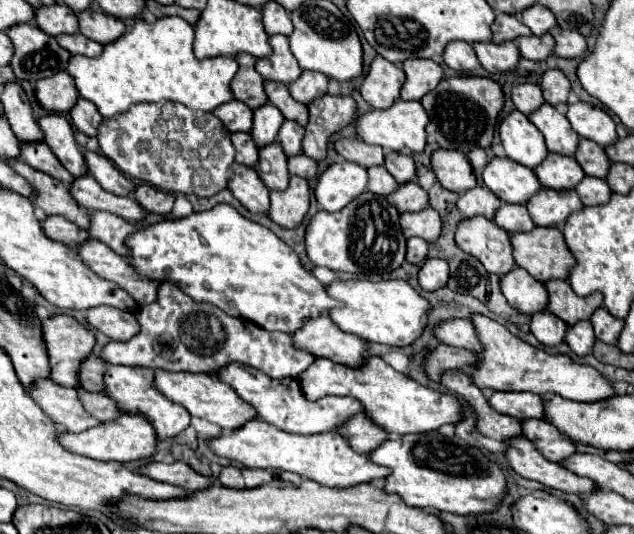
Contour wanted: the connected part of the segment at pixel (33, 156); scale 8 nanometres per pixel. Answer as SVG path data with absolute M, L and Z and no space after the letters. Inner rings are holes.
M22 143L20 147L22 147L20 159L24 163L34 167L36 171L52 175L54 179L58 179L58 181L62 181L64 185L70 187L74 177L68 175L68 171L64 171L62 163L56 159L56 155L50 151L50 147L46 143Z

